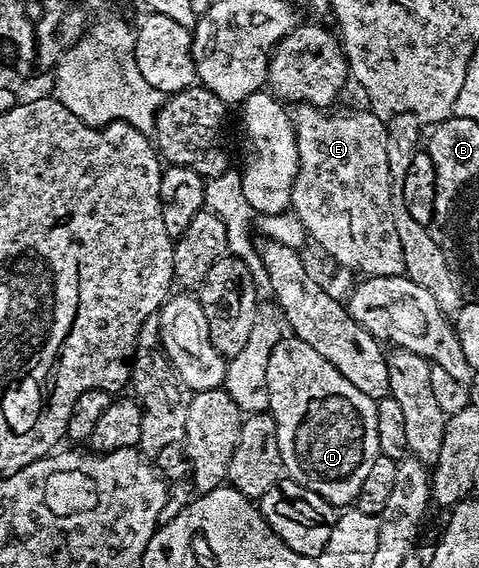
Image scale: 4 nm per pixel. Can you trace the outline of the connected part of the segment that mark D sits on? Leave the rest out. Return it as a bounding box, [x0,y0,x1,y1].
[266,334,381,506]

